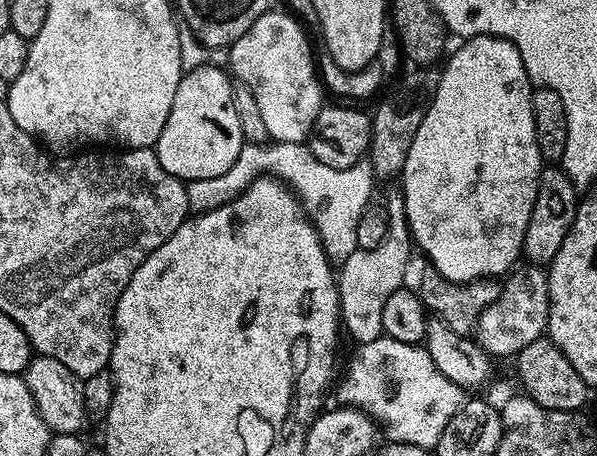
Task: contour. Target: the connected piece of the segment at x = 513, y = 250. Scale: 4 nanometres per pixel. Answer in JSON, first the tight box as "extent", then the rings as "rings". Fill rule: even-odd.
{"extent":[402,35,542,283],"rings":[[[474,35],[470,39],[463,40],[459,45],[461,47],[452,56],[451,54],[447,56],[448,64],[440,71],[438,89],[430,101],[426,117],[422,117],[422,125],[418,125],[418,133],[414,133],[410,153],[406,153],[406,165],[402,172],[402,180],[404,179],[402,194],[404,212],[408,218],[408,228],[412,231],[413,244],[419,248],[430,266],[448,282],[474,283],[480,280],[499,280],[507,276],[521,262],[526,225],[530,225],[530,213],[534,213],[534,197],[538,197],[542,160],[534,129],[534,109],[532,108],[534,84],[526,73],[526,65],[522,65],[522,57],[516,46],[502,37],[493,35]]]}

